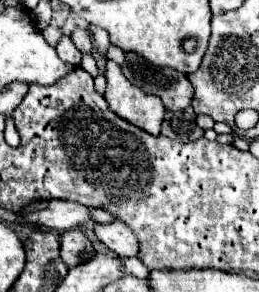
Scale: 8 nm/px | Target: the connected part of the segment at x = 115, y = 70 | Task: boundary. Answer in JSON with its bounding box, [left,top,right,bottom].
[104,60,166,134]

